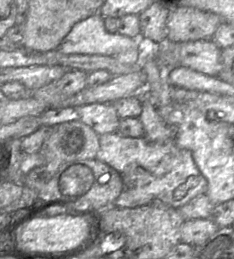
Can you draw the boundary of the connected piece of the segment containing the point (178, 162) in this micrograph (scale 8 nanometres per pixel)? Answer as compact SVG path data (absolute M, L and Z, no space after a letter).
M118 132L101 135L99 140L100 149L96 158L118 171L123 181L123 190L114 206L134 208L163 203L179 208L194 197L206 194L207 180L197 168L192 153L179 148L174 140L154 143L145 137L124 137Z

